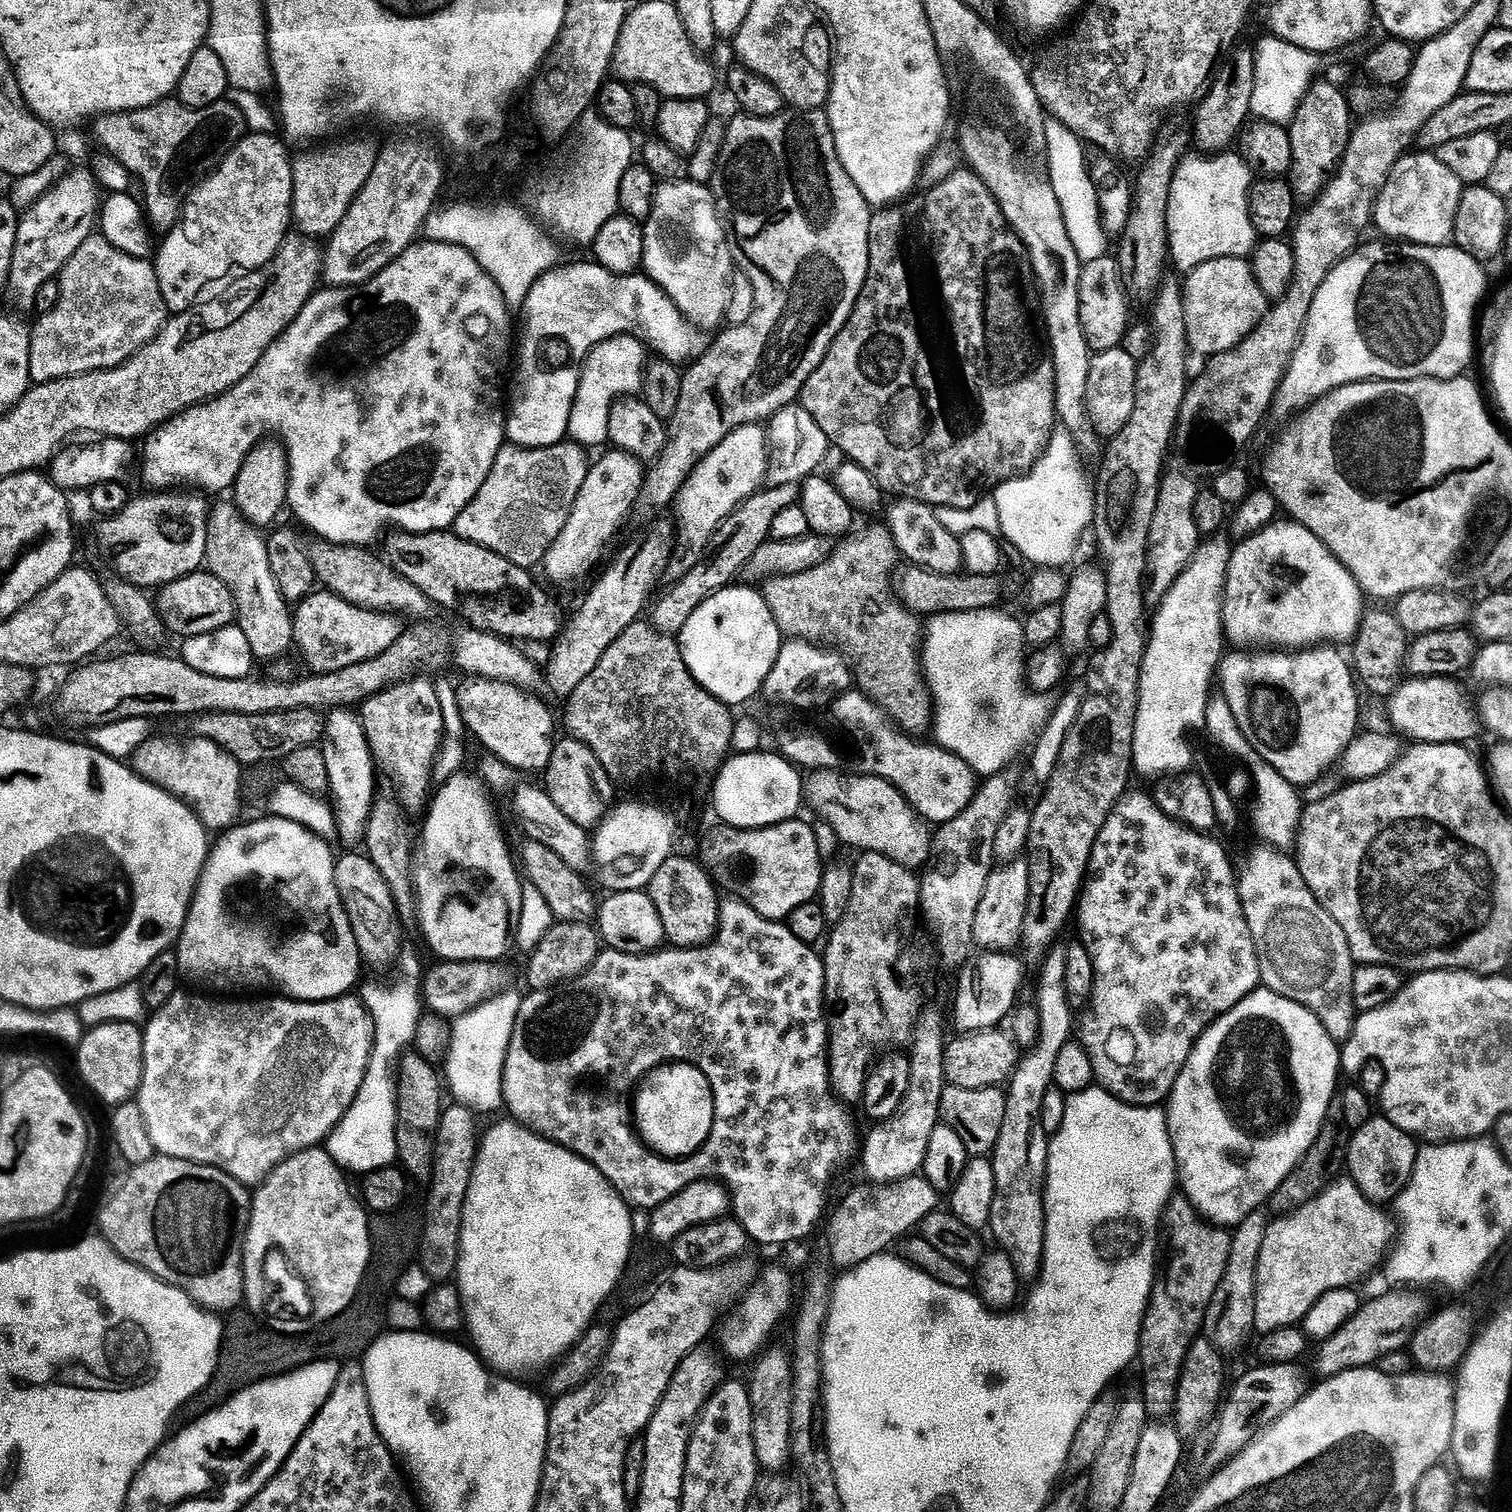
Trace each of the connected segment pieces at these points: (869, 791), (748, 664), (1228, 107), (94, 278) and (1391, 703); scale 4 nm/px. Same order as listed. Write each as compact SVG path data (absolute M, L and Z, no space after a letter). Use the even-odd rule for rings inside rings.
M813 771L806 780L806 796L809 801L813 800L813 802L816 803L818 807L824 808L823 815L826 817L829 823L834 826L834 833L836 833L841 845L846 846L846 844L849 844L850 847L856 848L855 850L859 850L860 852L877 852L886 858L890 858L894 862L898 862L903 866L903 868L920 870L920 867L922 867L923 864L927 862L927 860L929 863L930 857L934 852L934 840L930 835L930 832L928 836L927 830L929 831L929 829L926 827L925 821L921 820L920 817L917 816L916 811L914 811L914 809L908 805L908 800L906 797L901 792L899 792L895 786L886 782L885 780L882 780L877 776L855 776L841 774L839 771Z
M729 586L716 592L680 631L678 643L693 679L715 700L735 706L761 694L779 656L782 633L763 595L752 588Z
M1237 47L1232 57L1219 65L1210 87L1207 89L1208 97L1200 106L1200 113L1196 116L1196 128L1194 130L1198 139L1198 144L1204 147L1204 150L1220 150L1228 144L1240 132L1240 127L1252 116L1252 99L1255 98L1255 90L1258 83L1256 77L1256 54L1255 48Z
M93 234L86 242L78 248L74 258L70 258L70 262L66 262L66 266L61 270L58 277L58 285L60 284L60 301L57 302L56 308L52 308L32 329L32 342L30 344L30 374L32 375L33 385L49 384L52 380L61 380L62 378L70 378L71 376L81 376L87 372L97 372L103 368L116 368L119 364L124 364L140 349L146 347L147 344L160 333L160 329L164 327L169 319L170 313L164 304L162 298L162 290L158 286L158 274L156 273L156 265L151 259L143 260L142 258L134 258L130 254L126 254L122 250L118 250L105 240L103 235Z
M1418 676L1397 683L1386 700L1388 703L1388 720L1397 728L1395 731L1401 737L1409 736L1409 741L1418 744L1468 744L1472 742L1472 739L1479 732L1480 734L1482 732L1481 717L1473 709L1472 713L1464 705L1464 692L1456 683L1455 679L1447 676L1435 676L1434 678Z

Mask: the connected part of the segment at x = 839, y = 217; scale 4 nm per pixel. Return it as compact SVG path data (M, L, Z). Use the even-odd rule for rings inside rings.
M806 108L803 110L785 110L776 116L759 116L755 114L740 114L728 124L728 129L723 129L723 144L720 153L717 154L716 168L710 181L712 197L716 203L716 209L724 226L732 246L732 259L735 267L744 271L746 279L752 283L752 300L756 305L748 316L745 324L737 328L725 327L719 333L720 337L691 361L692 369L683 373L682 398L678 402L678 414L674 421L674 431L671 433L666 453L659 459L652 469L652 476L648 476L644 482L644 488L640 492L640 500L648 508L664 508L668 503L675 501L688 480L696 465L708 455L714 446L718 446L730 435L734 429L741 428L744 424L757 424L768 422L776 413L783 410L787 404L797 403L804 391L804 383L814 374L816 367L826 358L834 338L846 326L851 318L851 312L855 308L856 300L864 290L867 282L868 270L868 235L870 234L870 222L872 221L873 207L866 202L862 190L854 186L850 174L846 174L844 163L838 158L838 150L834 142L832 127L828 121L827 111L818 108Z

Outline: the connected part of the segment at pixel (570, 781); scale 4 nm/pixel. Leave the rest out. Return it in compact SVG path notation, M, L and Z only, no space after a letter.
M575 738L567 739L557 739L552 745L552 758L546 773L546 779L548 779L546 791L548 797L554 802L554 806L558 806L558 810L562 810L562 814L566 814L570 822L576 822L585 830L592 830L614 804L614 798L612 798L614 781L602 766L602 762L598 762L590 746L586 746L581 740Z

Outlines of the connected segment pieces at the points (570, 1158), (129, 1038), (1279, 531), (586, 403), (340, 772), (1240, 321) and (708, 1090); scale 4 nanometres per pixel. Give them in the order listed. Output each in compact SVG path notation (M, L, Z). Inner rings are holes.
M507 1119L501 1124L494 1125L489 1132L487 1129L483 1133L480 1150L476 1153L476 1165L472 1171L470 1190L464 1203L460 1263L456 1265L454 1276L466 1305L466 1328L467 1331L472 1331L471 1343L478 1349L479 1355L492 1365L496 1360L504 1360L504 1352L500 1352L500 1348L516 1348L516 1364L528 1370L528 1360L532 1360L536 1366L543 1366L547 1360L555 1361L588 1331L600 1307L617 1291L625 1275L628 1261L634 1252L632 1249L634 1235L629 1205L625 1204L624 1199L612 1188L612 1183L590 1161L583 1160L577 1152L563 1148L561 1144L533 1131L530 1127L525 1127L515 1119Z
M107 1024L87 1029L75 1052L76 1068L85 1086L108 1106L129 1103L139 1093L144 1073L144 1033L140 1024Z
M1273 522L1259 532L1251 533L1241 544L1235 545L1232 553L1232 562L1228 567L1228 586L1224 591L1224 623L1229 629L1236 632L1269 632L1272 636L1285 636L1288 640L1302 640L1304 638L1320 638L1324 634L1355 637L1357 628L1360 627L1360 617L1366 611L1365 593L1361 592L1358 582L1346 570L1346 566L1328 549L1318 537L1303 524L1287 522L1280 524Z
M632 334L612 336L593 348L584 362L578 394L570 414L568 436L575 443L588 450L593 450L599 444L609 443L608 427L612 409L619 401L635 397L643 389L646 373L644 348L646 349L645 341Z
M348 706L331 709L324 720L323 739L326 741L322 749L326 758L330 794L336 798L334 811L337 835L341 839L343 837L361 839L368 827L368 819L378 789L376 764L372 761L374 749L368 741L361 713Z
M1218 258L1193 269L1188 275L1188 286L1183 287L1188 343L1191 351L1203 358L1211 358L1229 352L1255 330L1270 307L1269 297L1264 295L1247 259Z
M673 1062L662 1066L643 1081L639 1092L634 1124L644 1143L653 1151L665 1158L692 1156L710 1138L716 1121L716 1099L706 1074L695 1064Z

